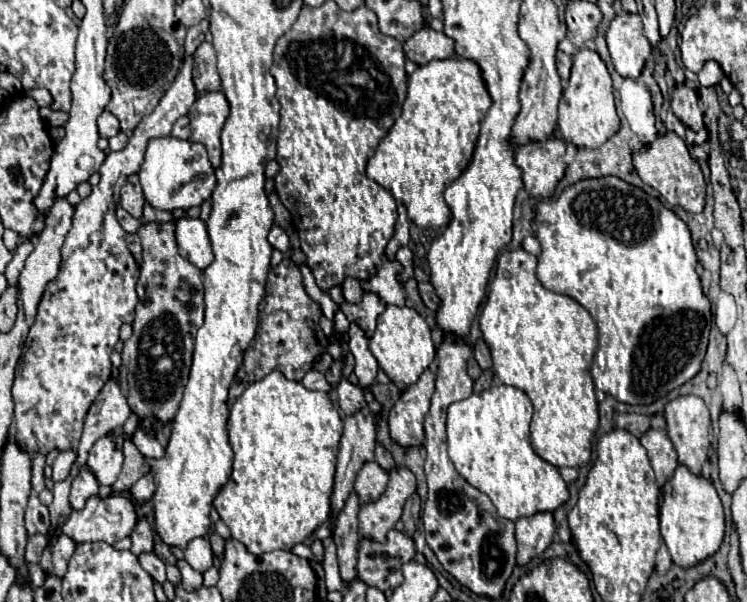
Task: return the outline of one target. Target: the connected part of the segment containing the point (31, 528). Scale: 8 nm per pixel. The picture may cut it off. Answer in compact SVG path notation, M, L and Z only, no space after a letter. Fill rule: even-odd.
M33 492L29 496L29 504L25 510L25 526L29 536L31 534L47 534L47 524L49 524L49 516L47 516L47 506L43 506L37 498L37 492Z

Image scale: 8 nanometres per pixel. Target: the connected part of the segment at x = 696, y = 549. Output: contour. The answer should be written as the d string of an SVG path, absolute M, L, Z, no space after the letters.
M679 464L673 476L661 486L661 496L661 536L675 564L687 568L687 564L695 564L695 560L703 560L703 556L711 556L711 552L719 550L725 522L723 506L711 480L693 474L685 464Z

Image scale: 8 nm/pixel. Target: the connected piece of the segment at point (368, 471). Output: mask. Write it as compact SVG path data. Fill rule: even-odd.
M377 462L365 464L359 470L359 476L355 480L355 492L359 494L361 502L375 502L387 488L387 472L383 468L379 468Z

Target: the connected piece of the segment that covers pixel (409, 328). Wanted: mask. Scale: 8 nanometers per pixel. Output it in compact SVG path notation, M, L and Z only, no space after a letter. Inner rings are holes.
M387 306L377 318L377 330L369 340L369 350L379 362L379 368L395 382L411 386L421 376L423 370L435 360L435 344L431 340L431 330L427 322L407 306Z

